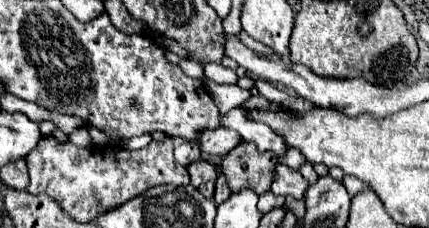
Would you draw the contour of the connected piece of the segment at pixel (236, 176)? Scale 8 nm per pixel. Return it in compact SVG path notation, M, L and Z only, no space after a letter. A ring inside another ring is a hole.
M242 142L222 160L220 166L232 192L250 188L256 194L264 194L270 190L276 164L276 154L260 152L256 146L250 146L250 142Z

